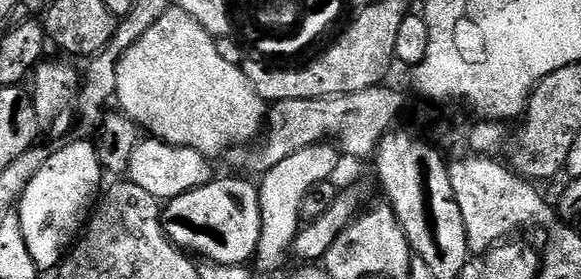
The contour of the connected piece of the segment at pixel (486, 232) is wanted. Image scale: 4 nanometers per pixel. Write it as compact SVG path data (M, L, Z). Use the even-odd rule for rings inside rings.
M469 157L459 163L449 164L450 180L452 181L452 193L456 193L456 205L460 205L460 217L464 217L464 233L471 252L485 253L499 243L509 240L521 227L538 227L541 223L550 223L556 219L555 212L542 200L542 195L537 191L537 186L523 181L513 170L507 166L501 167L494 163L490 157Z

